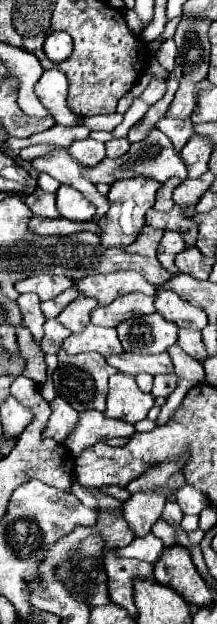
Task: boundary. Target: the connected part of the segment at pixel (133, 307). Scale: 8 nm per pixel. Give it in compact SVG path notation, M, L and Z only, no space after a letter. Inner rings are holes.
M131 292L131 294L119 296L115 302L107 304L107 306L97 306L91 312L91 322L97 326L117 326L119 322L123 322L127 318L153 314L155 312L153 302L155 302L155 296Z

